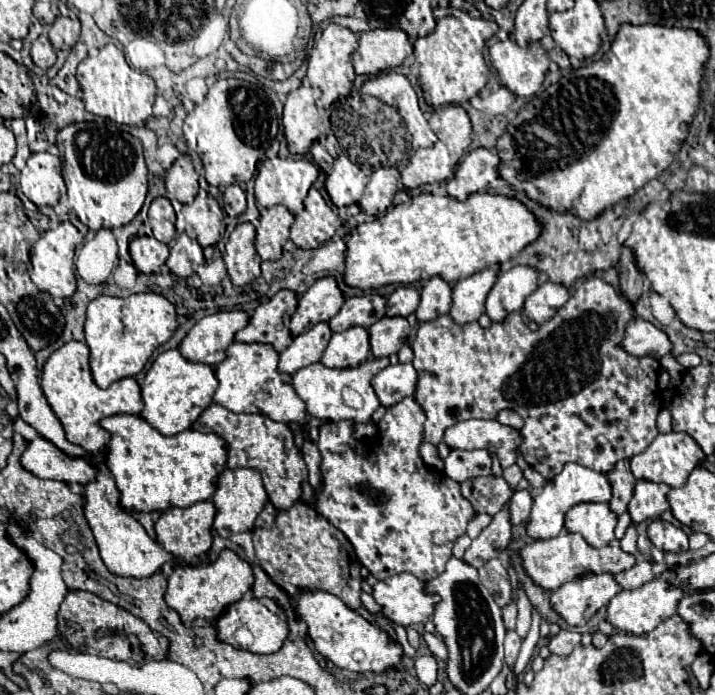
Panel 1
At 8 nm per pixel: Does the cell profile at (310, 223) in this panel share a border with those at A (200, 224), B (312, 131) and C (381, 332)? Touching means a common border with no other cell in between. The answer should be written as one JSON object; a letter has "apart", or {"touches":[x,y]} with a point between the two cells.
{"A":"apart","B":"apart","C":"apart"}

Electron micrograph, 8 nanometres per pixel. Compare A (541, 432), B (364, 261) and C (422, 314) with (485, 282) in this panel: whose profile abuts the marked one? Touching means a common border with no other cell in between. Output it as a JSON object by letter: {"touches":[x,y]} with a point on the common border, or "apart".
{"A":{"touches":[459,323]},"B":{"touches":[474,273]},"C":{"touches":[450,299]}}

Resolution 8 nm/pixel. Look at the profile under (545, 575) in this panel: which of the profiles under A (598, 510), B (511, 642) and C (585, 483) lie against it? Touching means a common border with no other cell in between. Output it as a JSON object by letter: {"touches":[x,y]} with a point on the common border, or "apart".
{"A":{"touches":[586,541]},"B":"apart","C":{"touches":[550,538]}}

